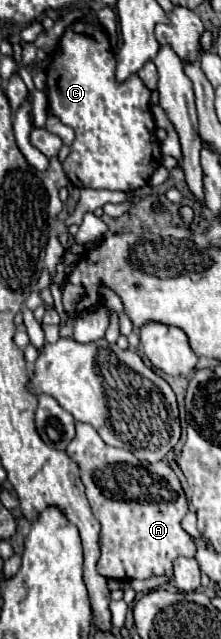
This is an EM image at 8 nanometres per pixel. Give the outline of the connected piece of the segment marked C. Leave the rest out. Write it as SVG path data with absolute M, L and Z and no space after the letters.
M74 21L66 27L60 51L56 53L52 65L48 67L46 75L46 87L48 87L48 101L50 111L60 117L60 121L74 129L74 151L64 161L64 171L74 183L74 187L92 187L92 189L120 189L120 191L132 191L142 185L146 185L152 177L152 173L162 165L162 151L160 141L156 139L156 125L150 111L150 91L144 87L138 75L132 75L128 83L118 85L114 81L114 69L116 59L114 51L108 45L108 35L104 29L98 29L94 25L86 25L82 21Z

